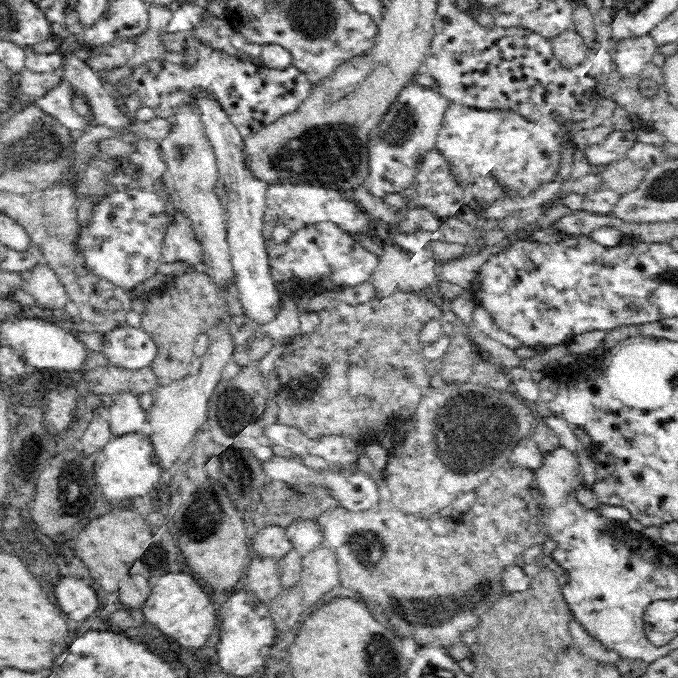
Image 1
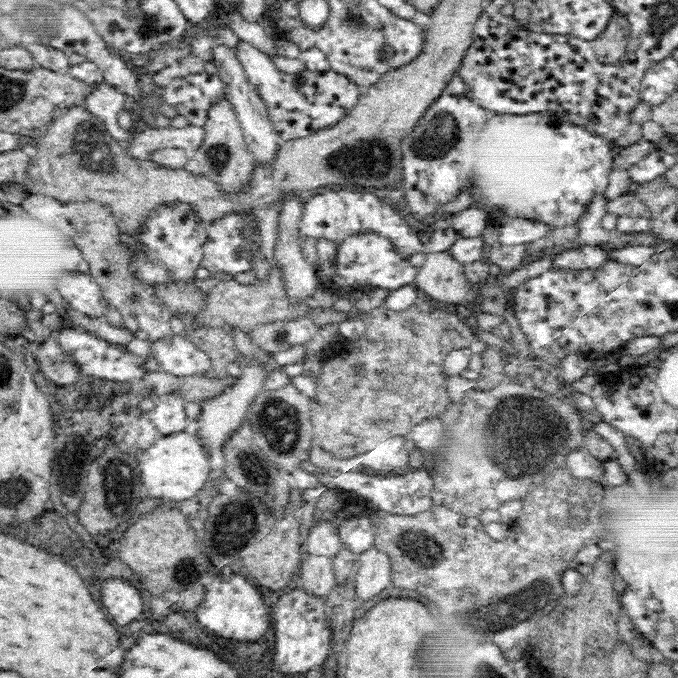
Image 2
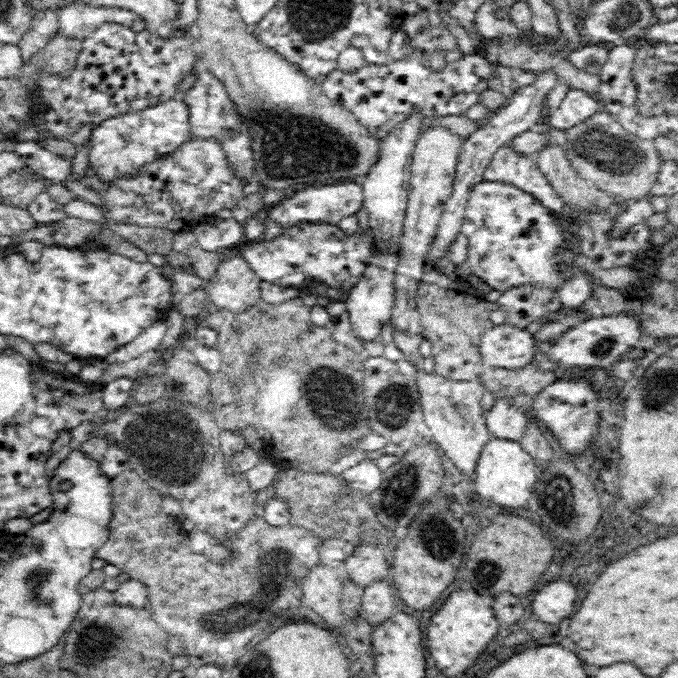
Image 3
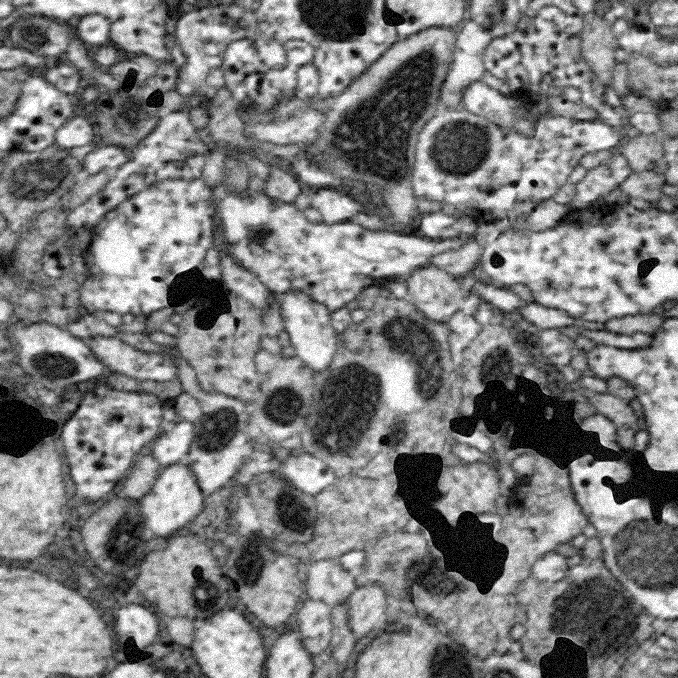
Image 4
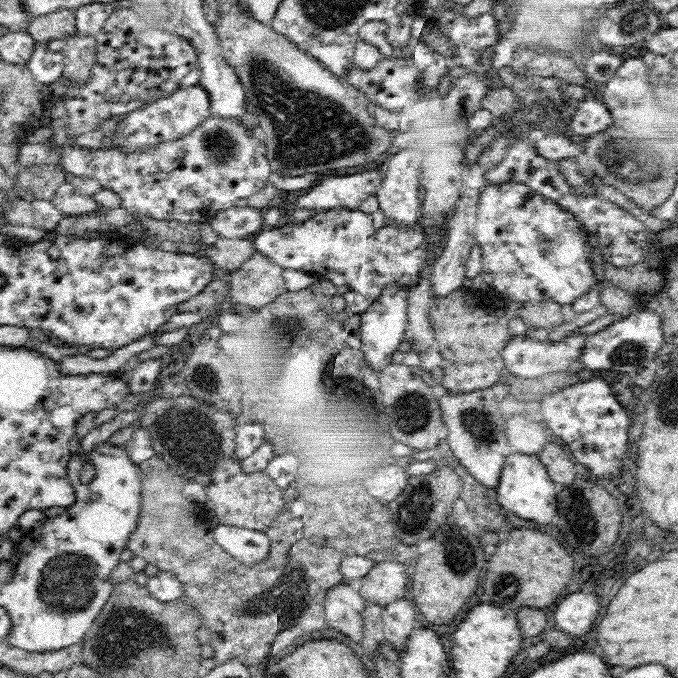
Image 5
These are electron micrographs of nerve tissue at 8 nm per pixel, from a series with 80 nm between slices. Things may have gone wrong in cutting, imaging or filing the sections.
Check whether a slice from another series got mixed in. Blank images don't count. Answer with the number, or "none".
none

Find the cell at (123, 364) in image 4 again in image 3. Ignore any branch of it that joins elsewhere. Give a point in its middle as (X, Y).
(506, 347)

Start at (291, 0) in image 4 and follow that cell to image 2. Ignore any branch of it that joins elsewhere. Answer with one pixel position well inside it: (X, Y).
(363, 40)

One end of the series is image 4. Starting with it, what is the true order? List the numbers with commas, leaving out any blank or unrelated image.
4, 5, 3, 1, 2

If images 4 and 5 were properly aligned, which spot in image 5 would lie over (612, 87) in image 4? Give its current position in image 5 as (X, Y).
(72, 114)

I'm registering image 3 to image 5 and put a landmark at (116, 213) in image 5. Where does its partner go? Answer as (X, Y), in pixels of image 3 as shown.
(99, 221)

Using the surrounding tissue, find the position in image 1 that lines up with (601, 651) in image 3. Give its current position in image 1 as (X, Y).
(25, 651)

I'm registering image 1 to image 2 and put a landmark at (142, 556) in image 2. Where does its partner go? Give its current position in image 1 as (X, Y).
(101, 550)

